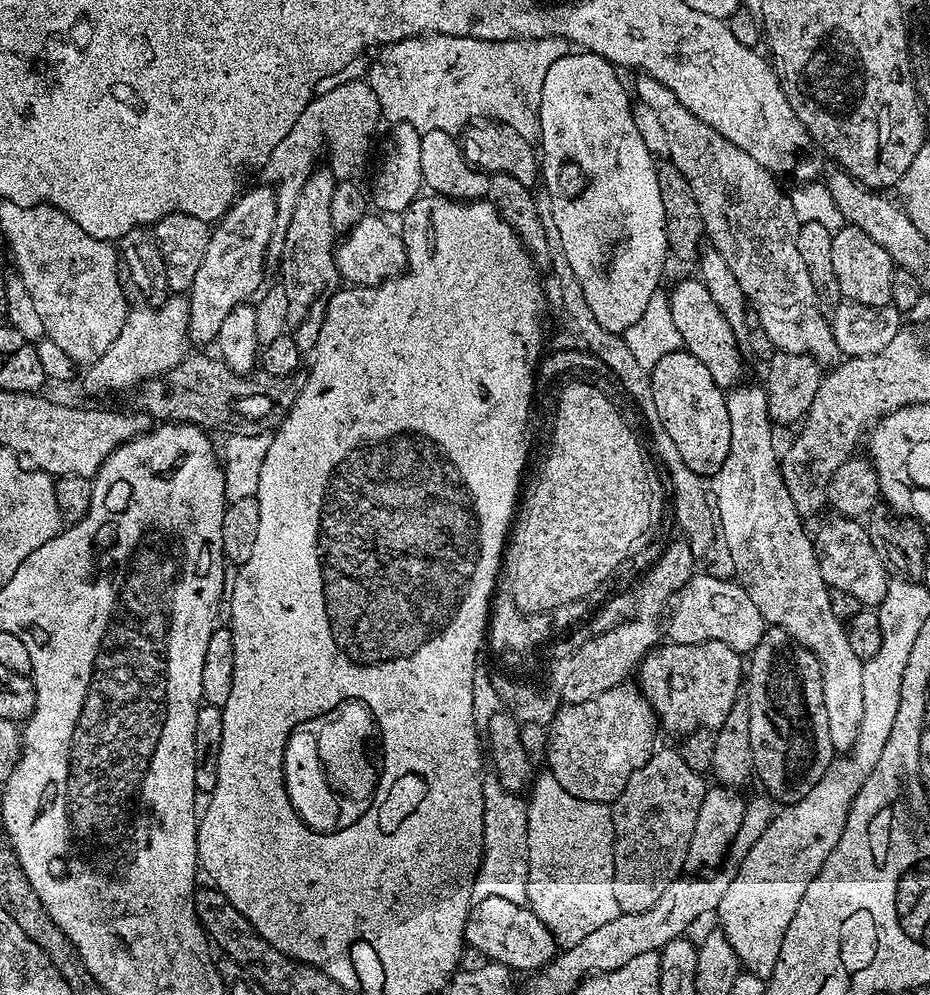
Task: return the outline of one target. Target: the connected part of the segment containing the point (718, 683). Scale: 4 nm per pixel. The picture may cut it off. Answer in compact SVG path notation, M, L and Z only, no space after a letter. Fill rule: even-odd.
M707 640L701 644L674 644L665 643L647 652L638 666L636 674L638 686L651 705L652 711L656 713L659 725L678 734L687 735L700 726L719 726L726 722L726 714L730 706L741 695L742 681L746 676L746 664L741 653L736 652L726 642L714 642Z

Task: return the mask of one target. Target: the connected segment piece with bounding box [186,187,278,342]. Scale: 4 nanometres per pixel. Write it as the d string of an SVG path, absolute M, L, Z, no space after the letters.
M271 187L250 188L241 191L233 200L232 207L215 221L212 237L202 258L202 266L198 266L198 274L194 274L194 282L186 293L186 336L189 341L215 341L222 322L233 315L236 310L234 308L239 309L248 302L243 300L250 299L252 295L255 297L261 291L259 288L264 280L264 259L268 256L268 243L272 240L272 232L277 231L278 201Z

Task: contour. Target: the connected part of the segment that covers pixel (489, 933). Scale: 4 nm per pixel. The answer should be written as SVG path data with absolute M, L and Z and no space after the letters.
M486 898L473 903L464 927L464 943L480 950L488 961L504 964L516 972L535 973L558 955L557 940L537 914L524 904L506 902L506 898Z

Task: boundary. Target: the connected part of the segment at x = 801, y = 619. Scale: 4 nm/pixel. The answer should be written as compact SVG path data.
M760 386L740 387L733 387L726 396L726 414L730 414L730 454L726 454L722 470L718 470L710 484L714 508L718 513L718 530L726 538L726 550L730 550L730 558L734 558L735 575L748 593L750 602L754 602L754 606L762 614L765 625L784 628L786 634L790 634L801 649L809 648L813 658L820 663L818 696L826 706L830 742L837 753L844 754L853 747L863 718L862 682L865 661L854 654L854 650L850 650L845 621L834 616L830 607L829 586L820 573L813 537L804 529L805 521L798 514L794 500L790 498L788 488L784 485L778 452L776 456L772 432L768 429L770 419L766 391Z

